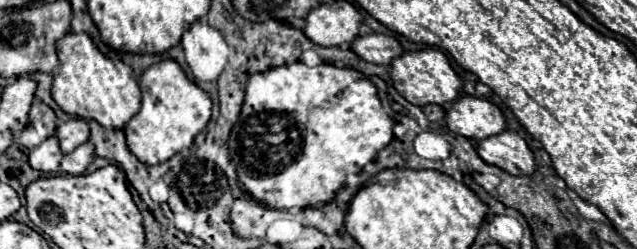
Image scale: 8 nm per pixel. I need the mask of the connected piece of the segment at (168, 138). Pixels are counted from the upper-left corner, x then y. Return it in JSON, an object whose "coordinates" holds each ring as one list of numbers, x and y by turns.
{"coordinates":[[173,58,149,66,141,74,139,88,143,94,141,110,127,122,125,136,131,154,135,154,139,162,153,166,167,162,173,154,191,146,193,138,207,126,211,118,211,98,187,78]]}

